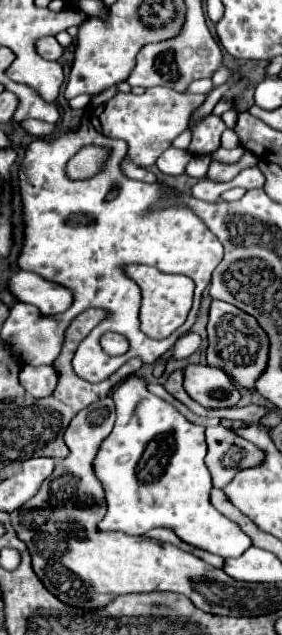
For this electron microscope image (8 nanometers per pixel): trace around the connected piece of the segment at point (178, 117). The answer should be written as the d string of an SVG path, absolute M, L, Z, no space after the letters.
M166 86L148 88L142 96L120 92L104 104L104 112L98 116L100 130L102 130L102 134L108 134L112 138L122 138L124 142L128 142L130 160L136 166L150 168L150 166L154 166L156 158L172 146L172 140L176 138L176 134L180 134L188 128L188 120L190 120L192 112L200 104L204 104L206 98L208 98L206 94L198 94L198 96L180 94Z

